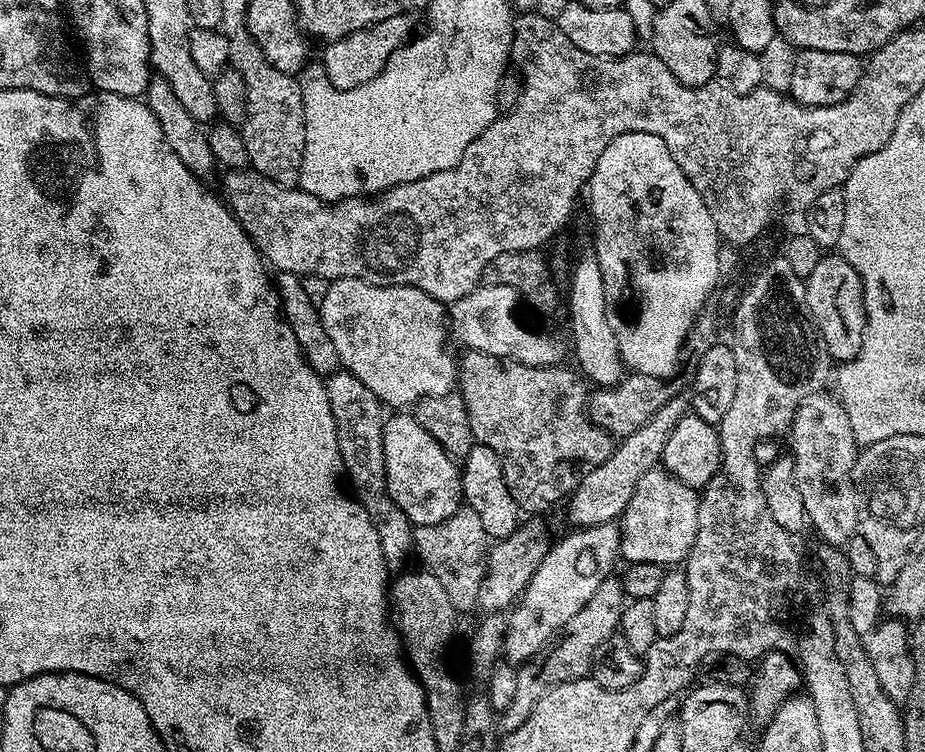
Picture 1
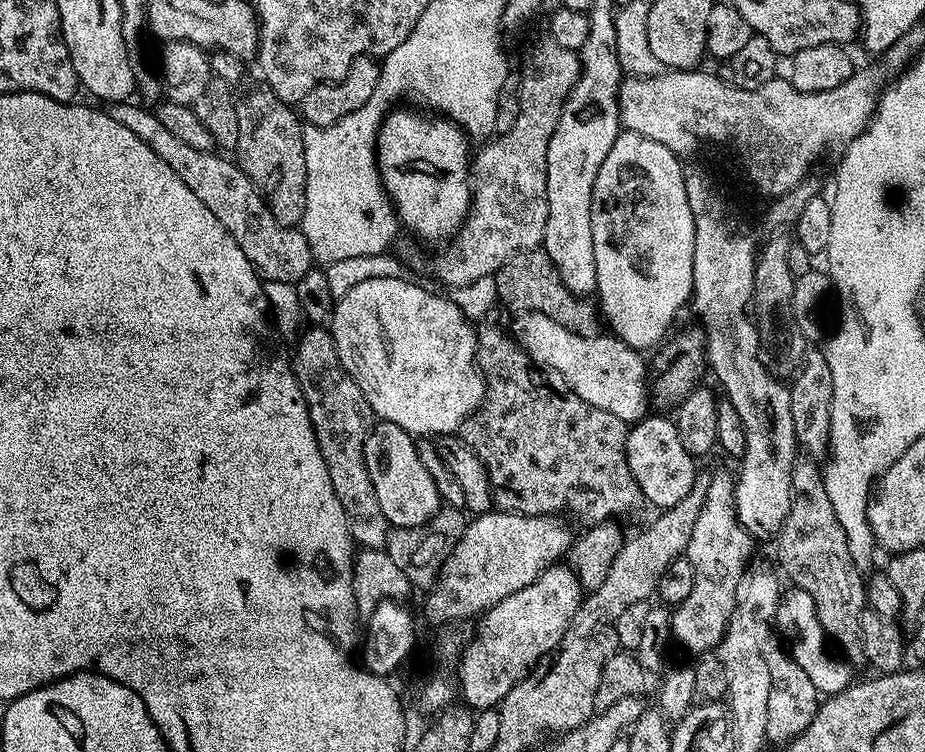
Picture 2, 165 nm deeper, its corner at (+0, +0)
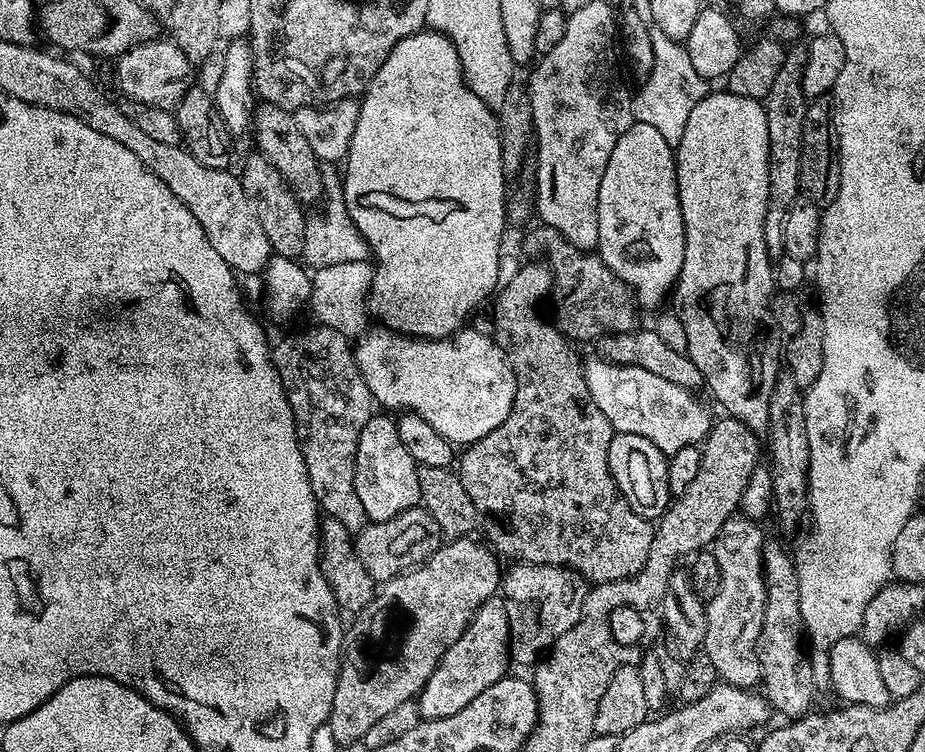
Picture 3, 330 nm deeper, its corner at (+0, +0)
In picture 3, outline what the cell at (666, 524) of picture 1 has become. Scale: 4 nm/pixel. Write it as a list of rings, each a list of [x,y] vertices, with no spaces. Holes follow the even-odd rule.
[[[516,562],[511,567],[512,569],[509,572],[507,569],[502,576],[502,596],[510,605],[510,660],[513,665],[528,664],[527,666],[532,666],[541,659],[542,654],[547,653],[558,637],[566,634],[566,630],[570,630],[570,626],[574,626],[574,622],[578,622],[590,584],[573,568],[559,568],[557,564]]]

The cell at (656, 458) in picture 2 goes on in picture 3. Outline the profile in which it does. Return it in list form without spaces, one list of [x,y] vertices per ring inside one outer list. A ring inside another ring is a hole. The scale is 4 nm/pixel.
[[[616,432],[610,442],[608,451],[610,474],[618,486],[620,493],[626,498],[630,510],[634,514],[642,514],[642,518],[653,522],[659,521],[670,503],[668,491],[668,457],[650,438],[642,438],[642,434],[626,434]]]

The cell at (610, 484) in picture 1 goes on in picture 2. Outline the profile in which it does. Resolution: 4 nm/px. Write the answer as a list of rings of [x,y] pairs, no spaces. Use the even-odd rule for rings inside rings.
[[[493,510],[479,513],[464,525],[464,533],[454,550],[446,558],[440,568],[436,583],[427,589],[428,601],[424,604],[424,612],[432,626],[447,626],[453,622],[468,622],[479,617],[481,613],[493,608],[502,598],[510,598],[522,586],[530,586],[547,568],[557,563],[559,556],[567,557],[572,547],[574,532],[563,524],[559,515],[524,516],[520,512],[502,512]]]

